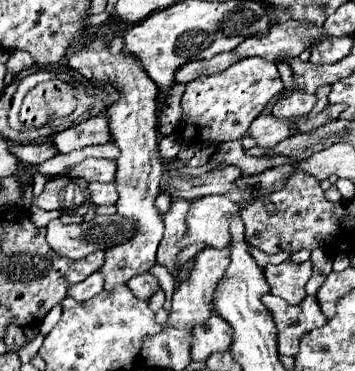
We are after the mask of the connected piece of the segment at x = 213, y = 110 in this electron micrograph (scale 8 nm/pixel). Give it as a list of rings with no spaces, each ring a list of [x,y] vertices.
[[[243,58],[223,70],[221,74],[199,76],[185,86],[181,98],[183,116],[179,120],[179,138],[187,144],[195,142],[229,142],[243,138],[251,122],[263,112],[263,108],[283,90],[283,82],[275,62],[261,58]]]

